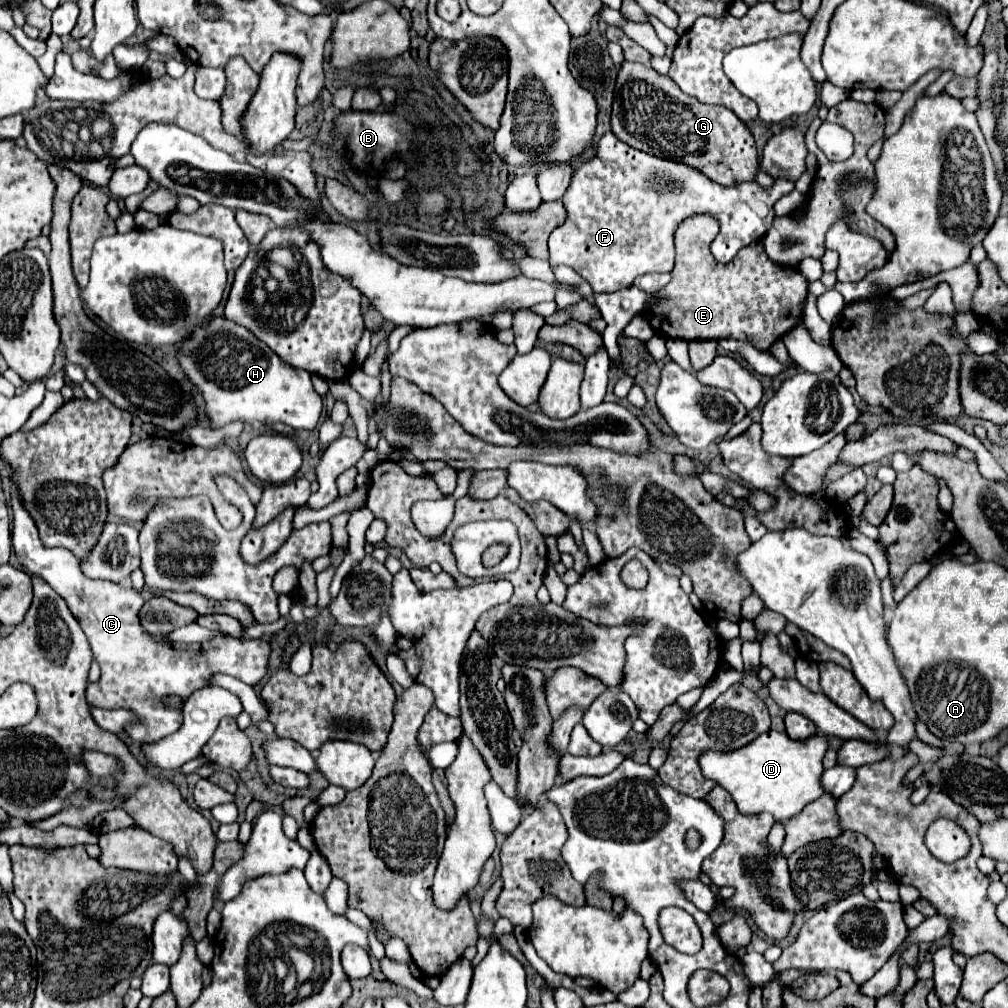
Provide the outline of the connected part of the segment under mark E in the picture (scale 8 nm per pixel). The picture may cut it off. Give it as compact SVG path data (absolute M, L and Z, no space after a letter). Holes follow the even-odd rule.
M690 215L676 227L676 263L672 281L652 295L646 317L650 319L656 335L664 339L744 339L752 341L758 349L768 349L774 341L792 331L804 313L804 299L808 281L798 269L772 263L764 255L764 243L748 247L748 263L740 257L730 263L716 263L710 253L710 243L718 235L720 223L714 215ZM664 321L670 327L664 329Z

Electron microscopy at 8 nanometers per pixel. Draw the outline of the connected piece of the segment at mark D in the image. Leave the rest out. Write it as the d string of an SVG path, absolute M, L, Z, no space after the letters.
M770 729L738 751L704 753L700 757L700 767L704 777L720 783L720 787L724 787L734 797L740 813L756 815L766 811L782 823L824 795L824 787L820 787L820 775L824 773L822 759L826 751L826 735L816 733L806 741L794 741L786 733Z

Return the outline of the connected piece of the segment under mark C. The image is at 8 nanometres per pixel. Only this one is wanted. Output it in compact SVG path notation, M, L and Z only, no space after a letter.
M12 479L10 485L10 503L12 503L12 513L14 513L14 521L12 521L12 545L14 545L14 553L18 557L18 561L22 563L22 567L30 573L30 575L40 575L42 579L48 581L50 587L56 589L56 593L60 597L64 597L64 601L68 603L72 615L76 617L76 621L80 623L82 631L88 637L88 643L92 647L92 655L98 661L100 669L102 669L102 677L86 687L86 699L90 705L100 707L100 709L130 709L134 711L134 715L138 717L136 721L124 725L124 731L134 739L134 741L158 741L174 731L180 729L182 723L182 711L178 709L170 709L164 705L164 697L176 695L182 701L186 701L194 691L208 687L210 679L218 673L236 677L248 685L256 685L260 679L264 679L264 675L268 673L268 659L270 659L270 643L264 639L256 639L256 641L238 641L234 637L214 637L206 643L170 643L170 641L156 641L148 631L144 631L144 627L140 625L140 607L144 605L144 599L138 591L134 589L122 589L120 585L112 583L112 581L102 581L102 579L88 579L82 571L80 571L80 561L68 551L68 549L48 549L40 543L38 537L38 529L34 525L34 519L28 515L24 503L20 501L20 491L18 485Z

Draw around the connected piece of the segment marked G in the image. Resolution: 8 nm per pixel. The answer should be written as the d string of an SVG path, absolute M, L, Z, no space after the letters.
M624 61L624 65L618 71L616 95L612 105L612 133L620 141L628 141L628 145L634 149L640 149L660 159L684 163L700 171L702 175L708 175L712 181L720 185L728 185L728 187L738 181L752 181L760 167L752 133L730 109L720 105L704 105L698 99L684 95L670 77L660 75L652 67L646 67L640 63Z

